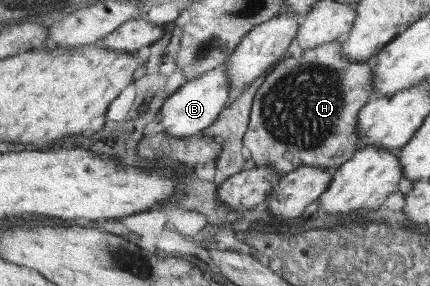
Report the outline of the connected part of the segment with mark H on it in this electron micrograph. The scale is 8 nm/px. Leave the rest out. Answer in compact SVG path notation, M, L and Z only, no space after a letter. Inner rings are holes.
M341 40L304 49L299 57L286 56L266 76L254 99L249 129L243 142L247 155L252 157L256 166L273 164L279 168L281 175L302 166L318 166L328 170L341 167L360 148L362 138L357 120L361 110L375 97L373 74L374 67L370 61L354 64L343 56Z

